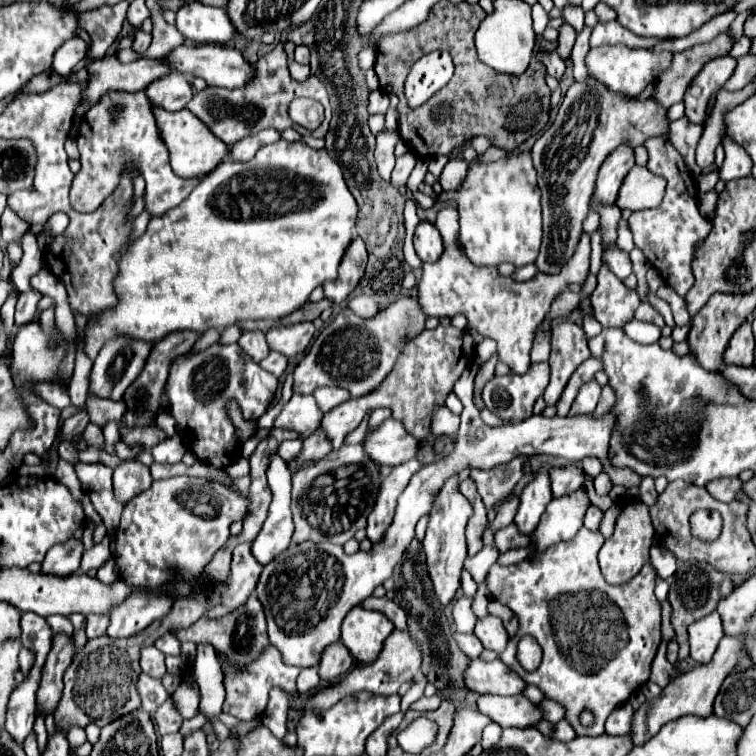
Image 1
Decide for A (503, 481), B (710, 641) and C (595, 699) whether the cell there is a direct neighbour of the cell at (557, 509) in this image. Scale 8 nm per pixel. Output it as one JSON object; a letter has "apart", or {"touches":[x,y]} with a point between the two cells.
{"A":"apart","B":"apart","C":{"touches":[558,542]}}

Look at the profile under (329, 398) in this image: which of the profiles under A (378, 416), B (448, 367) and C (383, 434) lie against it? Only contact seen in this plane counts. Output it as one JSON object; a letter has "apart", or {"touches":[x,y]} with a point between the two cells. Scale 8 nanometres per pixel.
{"A":"apart","B":{"touches":[337,405]},"C":"apart"}

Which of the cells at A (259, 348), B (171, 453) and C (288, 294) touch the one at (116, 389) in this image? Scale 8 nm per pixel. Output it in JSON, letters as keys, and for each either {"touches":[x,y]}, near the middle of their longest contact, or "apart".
{"A":"apart","B":"apart","C":{"touches":[121,335]}}

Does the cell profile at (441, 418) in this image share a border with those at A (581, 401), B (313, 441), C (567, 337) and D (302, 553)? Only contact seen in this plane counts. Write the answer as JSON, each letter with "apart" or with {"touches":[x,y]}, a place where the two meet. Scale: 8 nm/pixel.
{"A":"apart","B":"apart","C":"apart","D":{"touches":[458,426]}}

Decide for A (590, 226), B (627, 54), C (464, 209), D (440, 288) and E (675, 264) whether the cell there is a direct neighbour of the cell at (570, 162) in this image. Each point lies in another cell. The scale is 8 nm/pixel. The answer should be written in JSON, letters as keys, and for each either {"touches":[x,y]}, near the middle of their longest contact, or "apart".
{"A":{"touches":[584,219]},"B":{"touches":[610,88]},"C":{"touches":[540,205]},"D":{"touches":[566,262]},"E":{"touches":[653,136]}}

